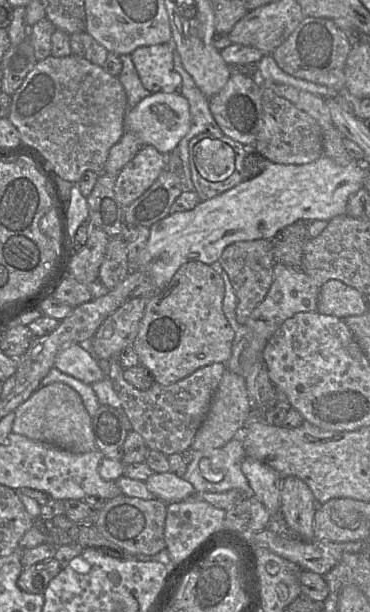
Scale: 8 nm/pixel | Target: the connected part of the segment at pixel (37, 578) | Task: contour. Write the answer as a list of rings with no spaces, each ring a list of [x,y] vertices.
[[[55,558],[47,559],[24,568],[21,572],[17,585],[27,593],[43,594],[49,582],[62,570]]]

